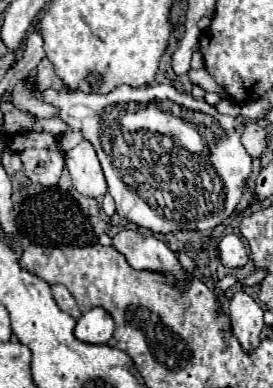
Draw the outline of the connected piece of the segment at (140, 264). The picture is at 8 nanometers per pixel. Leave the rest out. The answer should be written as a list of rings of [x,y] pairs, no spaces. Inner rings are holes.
[[[123,229],[113,237],[113,247],[125,255],[127,263],[135,269],[171,271],[177,281],[185,281],[185,269],[177,261],[175,253],[153,233]]]

